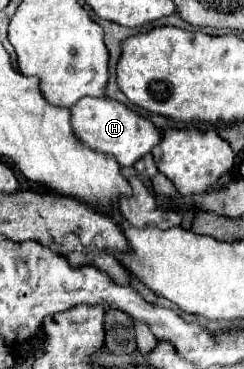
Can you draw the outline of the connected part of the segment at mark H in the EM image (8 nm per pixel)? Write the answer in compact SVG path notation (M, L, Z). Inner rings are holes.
M90 96L82 98L76 102L74 108L70 108L70 112L72 112L74 134L80 140L84 140L84 144L88 144L90 148L112 154L116 162L124 168L134 166L134 162L138 162L142 156L152 152L152 148L158 146L158 142L162 140L160 132L150 120L142 118L134 110L110 98L90 98Z

